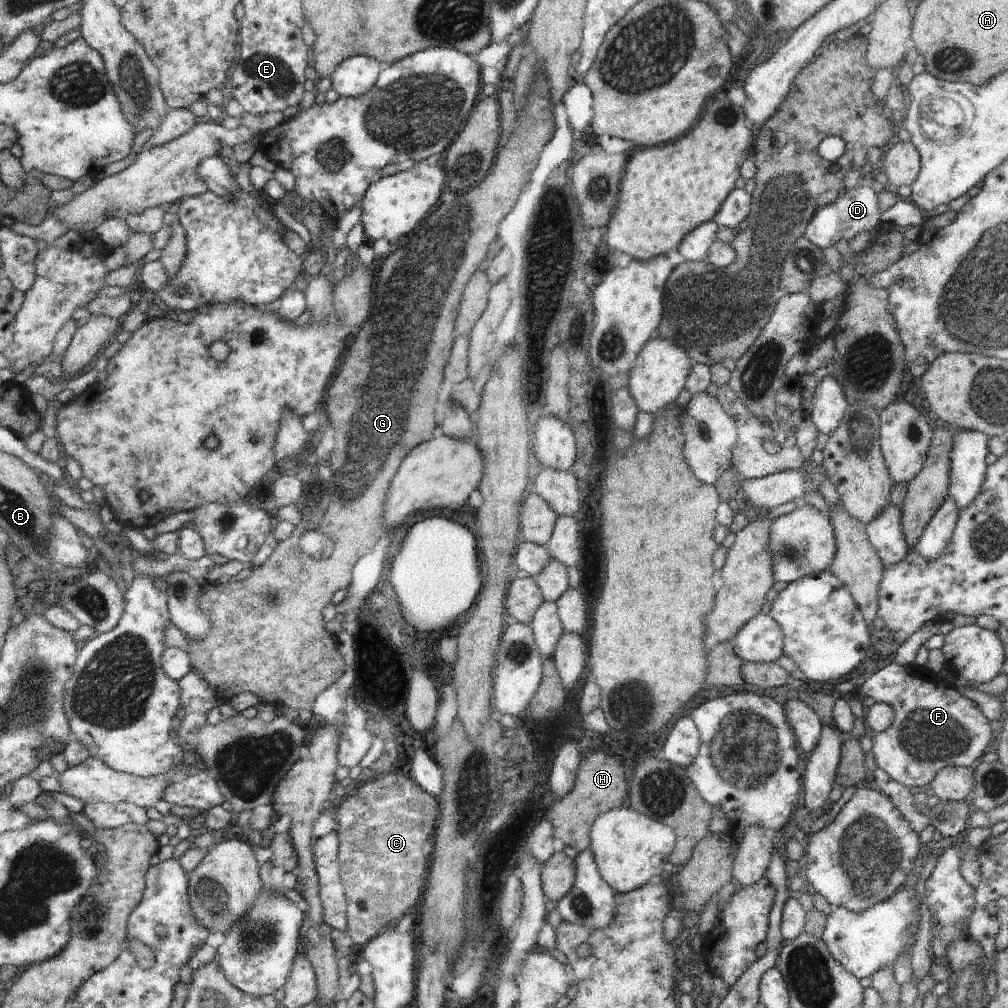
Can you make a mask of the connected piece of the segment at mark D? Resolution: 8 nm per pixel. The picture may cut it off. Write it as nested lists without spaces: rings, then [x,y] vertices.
[[[864,181],[856,188],[844,190],[835,203],[818,209],[809,220],[805,237],[818,248],[824,249],[836,245],[842,238],[850,242],[857,234],[876,228],[881,221],[877,193]]]

